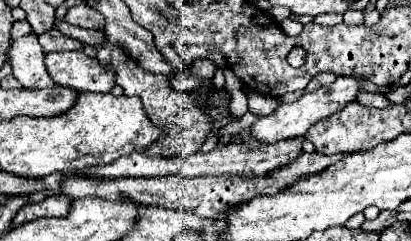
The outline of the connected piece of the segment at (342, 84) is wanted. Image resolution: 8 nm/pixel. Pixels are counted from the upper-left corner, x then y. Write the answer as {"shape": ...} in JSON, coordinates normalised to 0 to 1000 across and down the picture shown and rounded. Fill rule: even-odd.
{"shape":[[[825,315],[810,349],[800,357],[781,357],[776,373],[762,382],[742,382],[723,423],[713,432],[684,432],[669,473],[630,490],[616,523],[611,523],[611,573],[625,589],[645,589],[645,598],[669,598],[679,581],[708,581],[708,573],[727,573],[742,556],[742,539],[752,539],[752,523],[762,506],[776,506],[796,481],[805,481],[810,465],[830,456],[839,432],[859,423],[873,390],[873,324],[859,315]]]}

